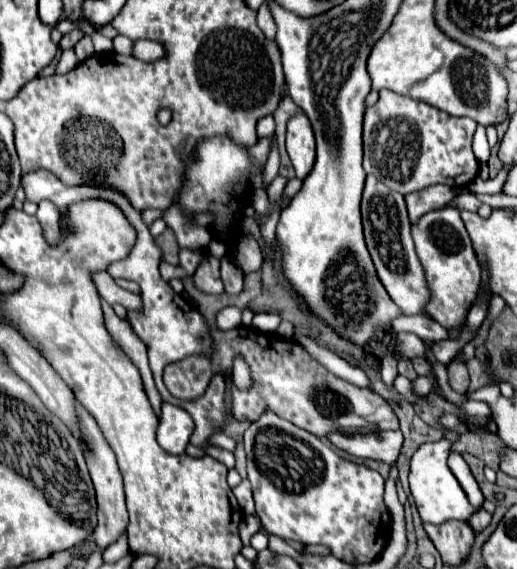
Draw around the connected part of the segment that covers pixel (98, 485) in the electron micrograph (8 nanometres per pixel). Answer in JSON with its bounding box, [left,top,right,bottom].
[78,405,128,549]

